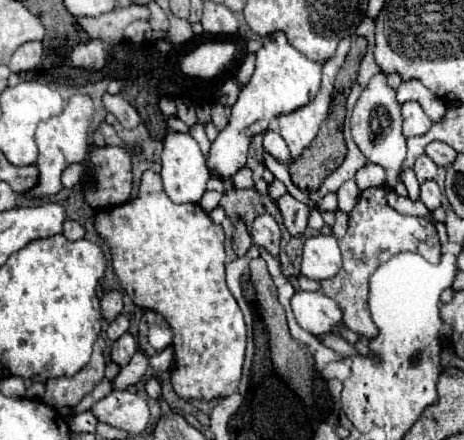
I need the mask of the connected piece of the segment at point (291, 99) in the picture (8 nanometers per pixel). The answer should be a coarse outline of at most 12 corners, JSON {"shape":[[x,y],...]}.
{"shape":[[282,31],[266,35],[256,71],[212,143],[208,167],[230,179],[252,137],[308,105],[322,65]]}

